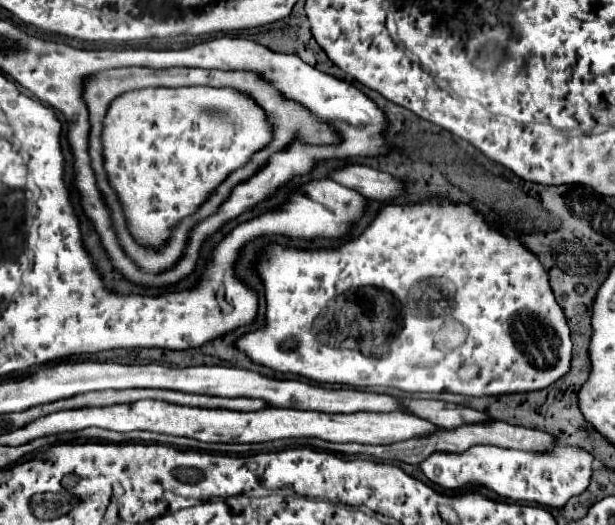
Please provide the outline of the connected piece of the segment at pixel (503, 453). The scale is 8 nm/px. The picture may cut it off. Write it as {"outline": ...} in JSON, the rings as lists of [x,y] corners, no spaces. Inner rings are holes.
{"outline":[[[556,440],[552,450],[546,452],[526,452],[498,446],[472,446],[466,452],[434,452],[420,464],[420,468],[428,480],[448,490],[488,486],[502,498],[560,509],[567,499],[582,493],[589,486],[593,460],[592,454],[586,450]]]}

